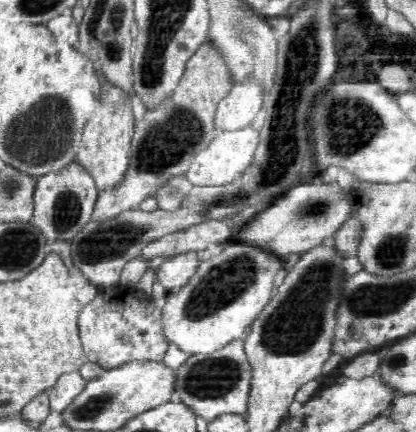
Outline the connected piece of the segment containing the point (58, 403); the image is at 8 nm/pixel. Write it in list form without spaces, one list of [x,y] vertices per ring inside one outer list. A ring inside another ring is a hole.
[[[79,371],[62,374],[56,385],[48,390],[51,410],[54,412],[66,411],[74,399],[85,390],[87,383]]]

